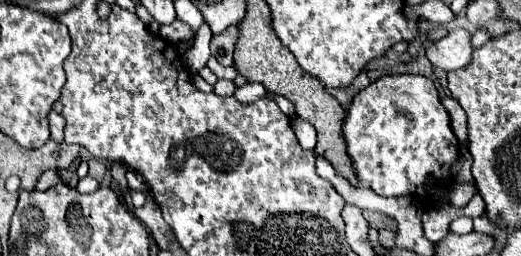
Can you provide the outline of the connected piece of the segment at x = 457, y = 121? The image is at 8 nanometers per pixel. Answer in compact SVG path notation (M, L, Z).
M445 97L442 99L443 105L447 111L449 111L450 119L451 119L451 127L453 127L453 131L455 131L455 135L457 135L457 139L459 143L467 143L467 116L463 108L459 105L459 103L452 97Z

